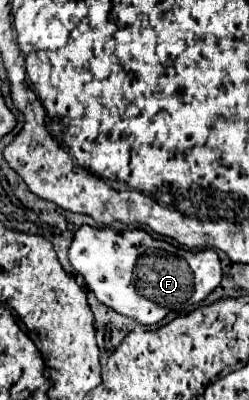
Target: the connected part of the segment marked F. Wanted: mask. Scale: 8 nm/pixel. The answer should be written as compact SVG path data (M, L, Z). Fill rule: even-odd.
M82 225L70 247L70 263L86 279L88 289L110 309L136 319L142 325L162 321L168 313L188 313L212 293L222 279L220 259L216 251L186 251L150 237L144 229L116 231L110 227ZM156 249L170 253L168 257L156 255Z

